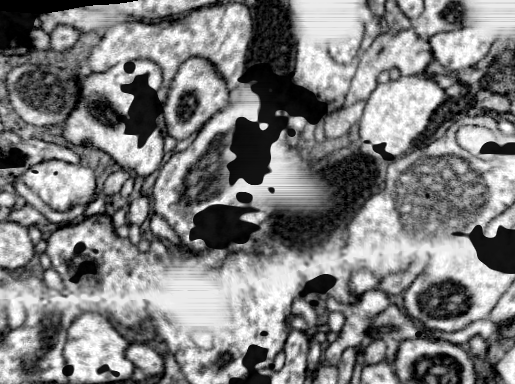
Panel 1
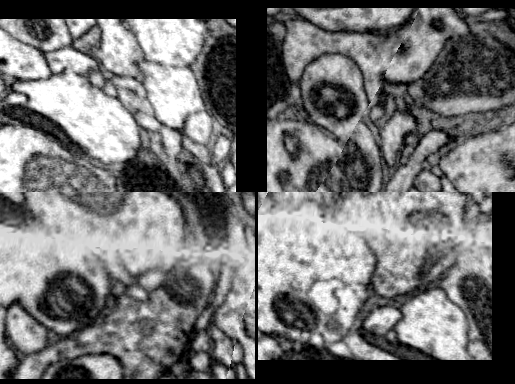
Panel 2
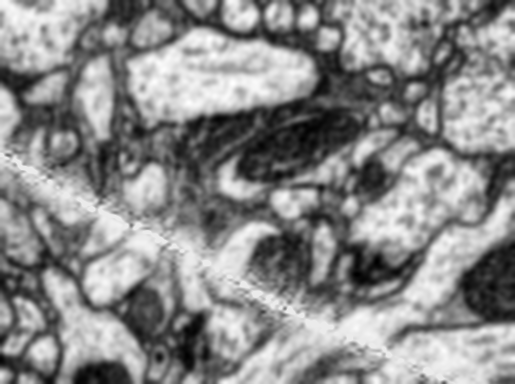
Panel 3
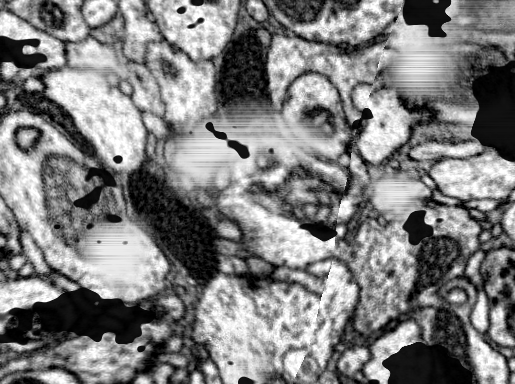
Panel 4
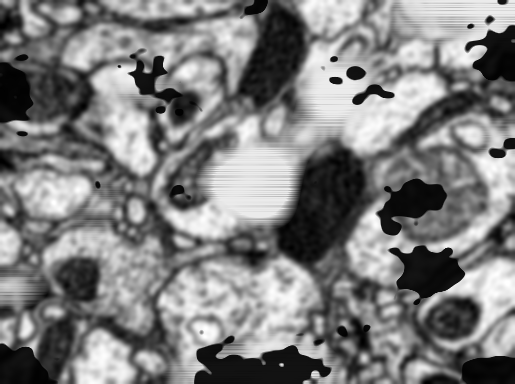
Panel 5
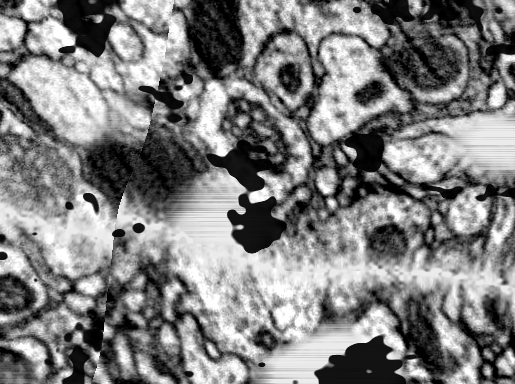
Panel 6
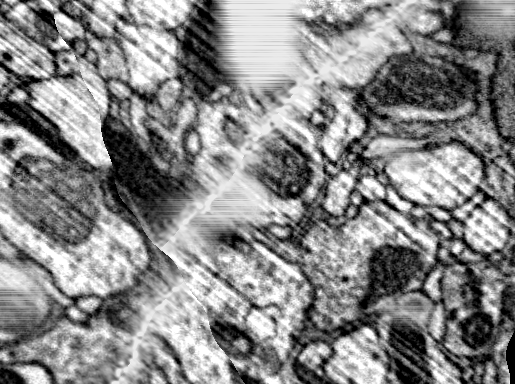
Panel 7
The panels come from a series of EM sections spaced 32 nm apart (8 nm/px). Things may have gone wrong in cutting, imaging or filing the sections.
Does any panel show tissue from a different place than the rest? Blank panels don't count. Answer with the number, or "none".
3

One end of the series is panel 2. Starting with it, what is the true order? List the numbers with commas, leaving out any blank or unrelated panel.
2, 7, 4, 5, 6, 1

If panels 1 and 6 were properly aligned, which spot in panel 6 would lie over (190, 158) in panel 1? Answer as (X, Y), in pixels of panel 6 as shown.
(281, 125)

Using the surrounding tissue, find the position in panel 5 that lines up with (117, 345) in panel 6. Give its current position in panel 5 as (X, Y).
(356, 366)

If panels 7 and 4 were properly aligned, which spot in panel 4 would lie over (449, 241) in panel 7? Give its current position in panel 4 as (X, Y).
(488, 229)

